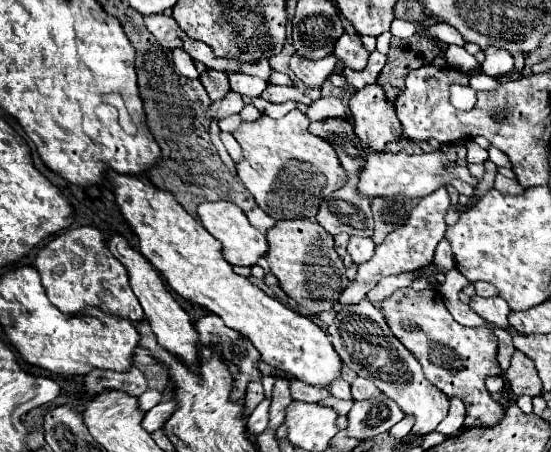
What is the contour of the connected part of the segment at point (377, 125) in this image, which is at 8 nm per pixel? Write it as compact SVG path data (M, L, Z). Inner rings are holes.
M371 84L357 90L349 100L349 108L357 138L373 152L385 152L389 142L403 136L395 108L385 100L381 86Z

